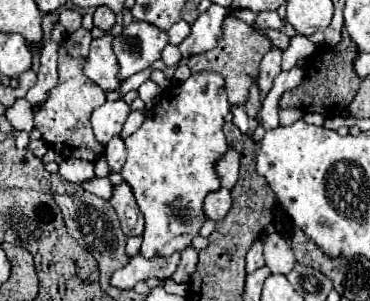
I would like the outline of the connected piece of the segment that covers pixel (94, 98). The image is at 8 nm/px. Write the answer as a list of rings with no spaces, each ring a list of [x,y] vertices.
[[[64,43],[58,49],[58,85],[50,91],[50,97],[46,105],[34,113],[34,125],[36,129],[42,131],[42,139],[60,155],[64,157],[74,157],[74,159],[86,159],[86,161],[96,161],[102,153],[104,147],[98,145],[94,139],[92,127],[90,127],[90,115],[96,107],[100,107],[106,101],[106,93],[102,87],[94,85],[84,73],[84,57],[70,57]]]

